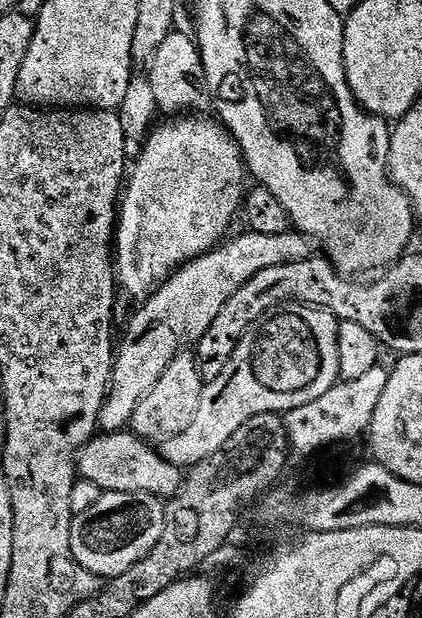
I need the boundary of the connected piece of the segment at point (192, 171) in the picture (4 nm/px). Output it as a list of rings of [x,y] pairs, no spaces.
[[[179,115],[174,119],[167,119],[167,122],[156,124],[148,132],[145,140],[142,142],[143,150],[139,153],[139,158],[134,158],[133,164],[129,169],[129,176],[125,181],[125,192],[121,197],[121,208],[117,214],[117,265],[120,270],[128,269],[127,285],[137,292],[147,295],[156,287],[163,284],[171,274],[176,273],[180,267],[187,262],[197,259],[202,253],[207,253],[216,248],[228,236],[227,228],[235,221],[235,212],[240,212],[244,204],[245,186],[243,187],[243,173],[245,177],[245,162],[243,154],[240,153],[235,138],[214,116],[203,117],[207,115]]]

